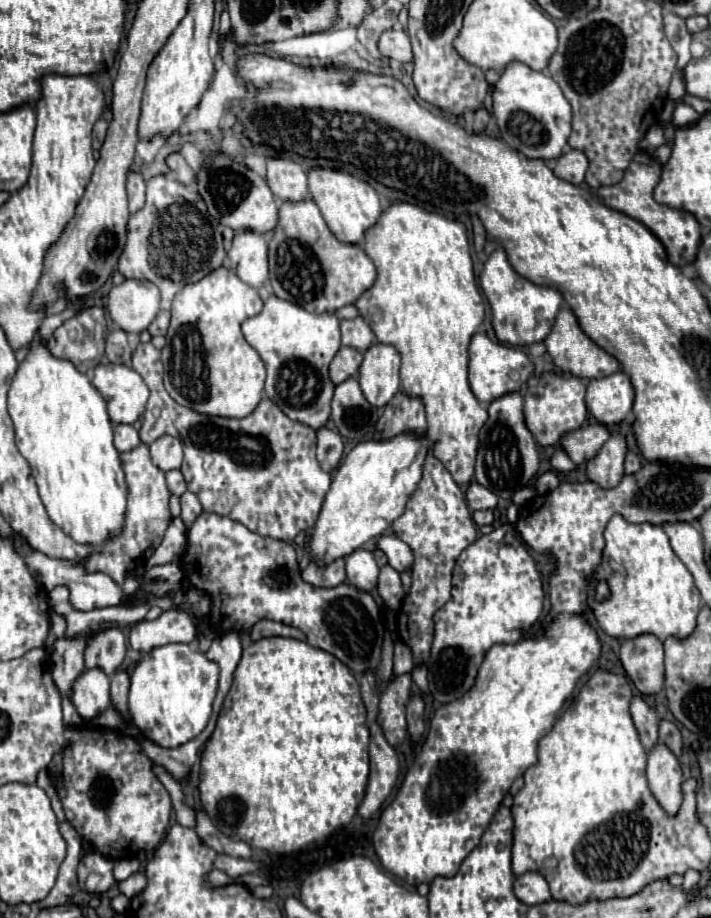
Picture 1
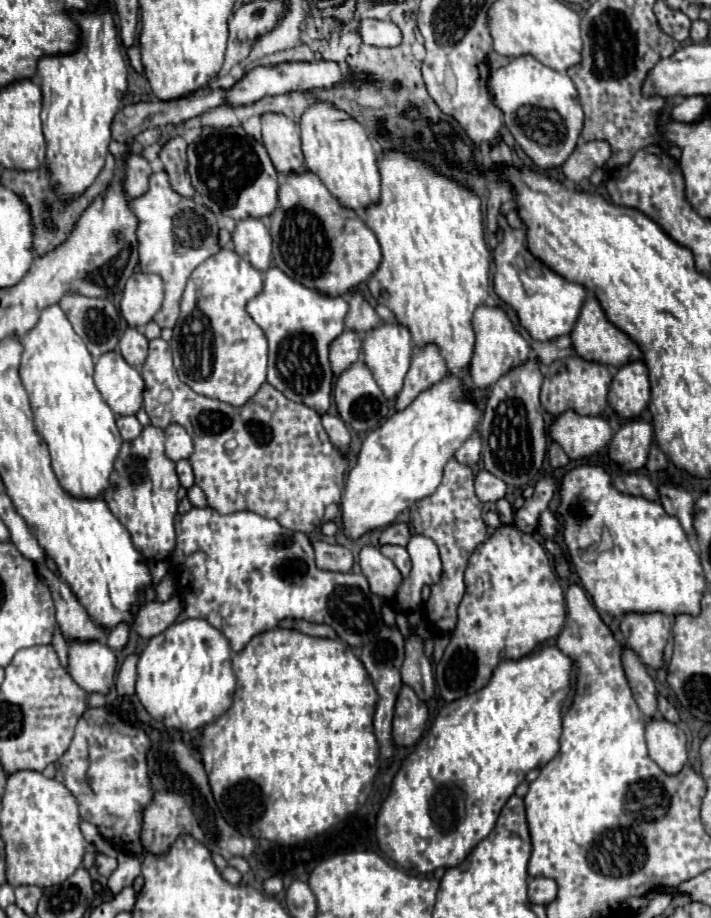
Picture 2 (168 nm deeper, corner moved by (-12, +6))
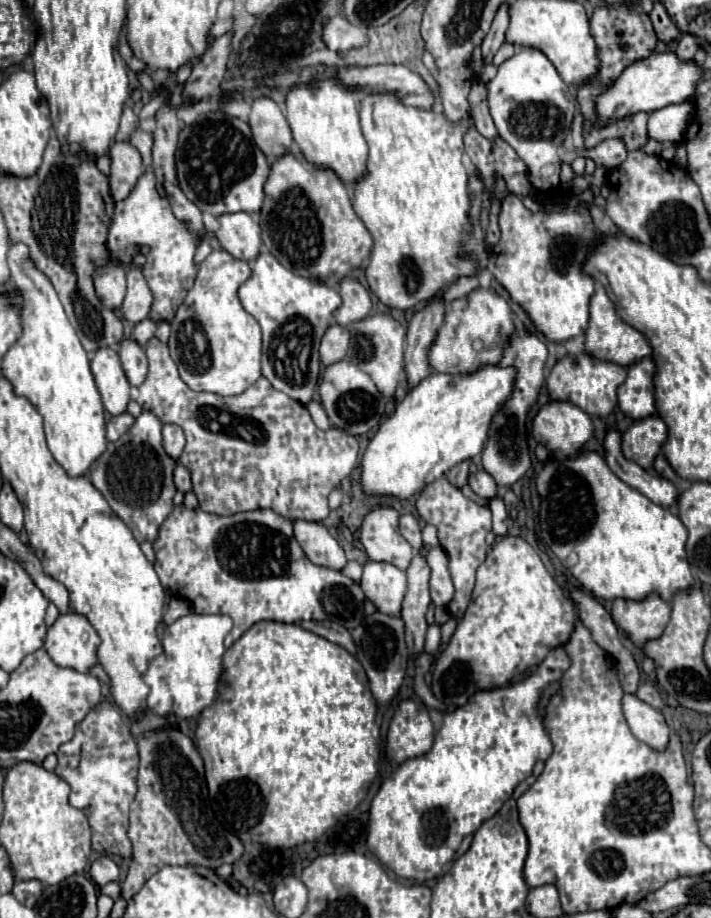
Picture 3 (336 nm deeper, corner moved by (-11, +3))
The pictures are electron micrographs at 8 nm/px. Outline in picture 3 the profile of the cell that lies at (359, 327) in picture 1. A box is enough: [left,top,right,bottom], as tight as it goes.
[335,277,371,325]

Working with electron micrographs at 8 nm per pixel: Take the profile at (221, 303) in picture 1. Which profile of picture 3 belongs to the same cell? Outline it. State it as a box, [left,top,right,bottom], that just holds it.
[169,249,261,397]

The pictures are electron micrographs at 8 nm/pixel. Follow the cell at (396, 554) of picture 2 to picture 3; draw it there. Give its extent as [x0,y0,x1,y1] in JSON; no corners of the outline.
[361,507,413,571]

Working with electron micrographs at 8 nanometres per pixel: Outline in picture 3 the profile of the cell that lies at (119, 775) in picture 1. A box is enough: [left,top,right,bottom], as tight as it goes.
[55,701,139,859]

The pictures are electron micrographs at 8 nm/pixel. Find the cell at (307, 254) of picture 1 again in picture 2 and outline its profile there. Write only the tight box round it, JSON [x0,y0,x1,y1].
[270,170,382,296]

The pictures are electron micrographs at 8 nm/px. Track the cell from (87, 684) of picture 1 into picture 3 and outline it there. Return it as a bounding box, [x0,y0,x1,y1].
[45,613,101,673]

